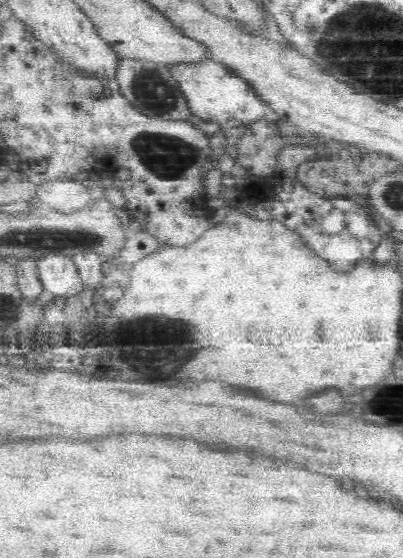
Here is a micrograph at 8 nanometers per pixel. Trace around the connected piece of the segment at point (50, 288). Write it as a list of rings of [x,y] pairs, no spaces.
[[[60,249],[46,251],[39,258],[38,268],[48,299],[57,297],[58,294],[72,296],[86,288],[71,252],[67,253]]]

